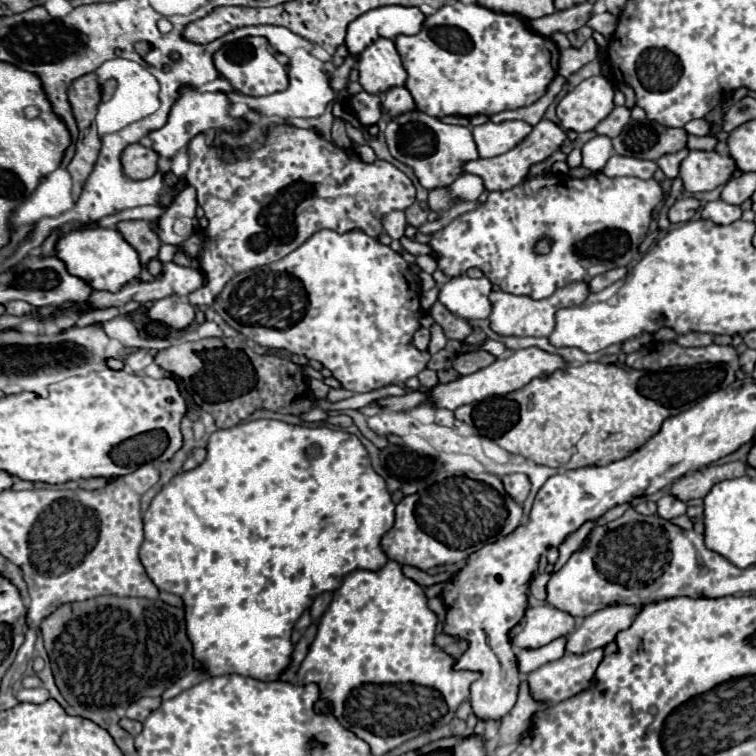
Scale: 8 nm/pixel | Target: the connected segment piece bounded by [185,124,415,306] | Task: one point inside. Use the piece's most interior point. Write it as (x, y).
(261, 204)

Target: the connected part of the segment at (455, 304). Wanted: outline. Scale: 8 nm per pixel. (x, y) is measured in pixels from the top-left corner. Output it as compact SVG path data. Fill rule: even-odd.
M459 276L451 278L447 284L441 286L439 302L447 306L449 312L453 312L459 318L477 320L477 318L489 318L489 312L493 306L489 304L489 292L493 290L493 284L489 278L469 278Z

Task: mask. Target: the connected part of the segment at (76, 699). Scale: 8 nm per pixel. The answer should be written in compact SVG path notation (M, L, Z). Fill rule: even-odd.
M97 596L83 602L61 604L41 622L45 650L51 660L55 682L71 706L125 710L143 696L161 696L173 682L193 670L193 644L185 634L183 610L161 600Z

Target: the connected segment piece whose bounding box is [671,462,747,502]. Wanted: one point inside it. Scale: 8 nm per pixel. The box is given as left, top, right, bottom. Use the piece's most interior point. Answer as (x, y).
(696, 485)

